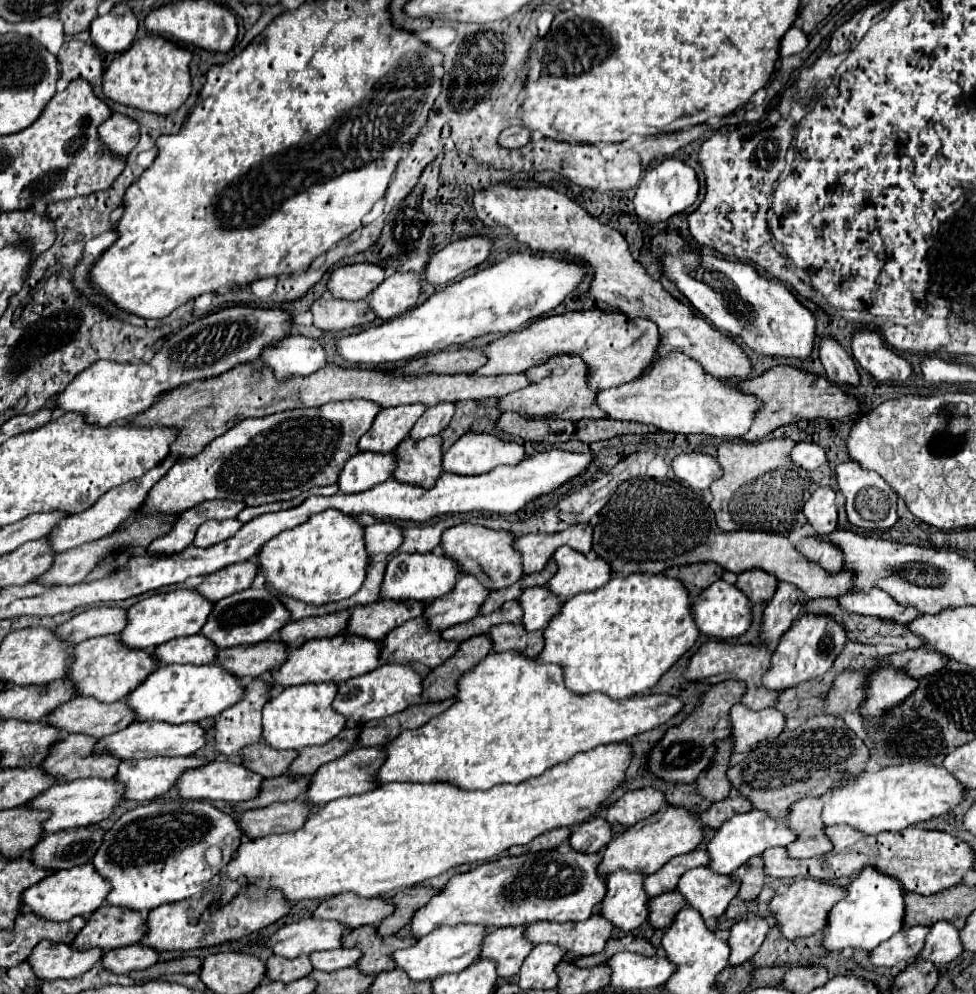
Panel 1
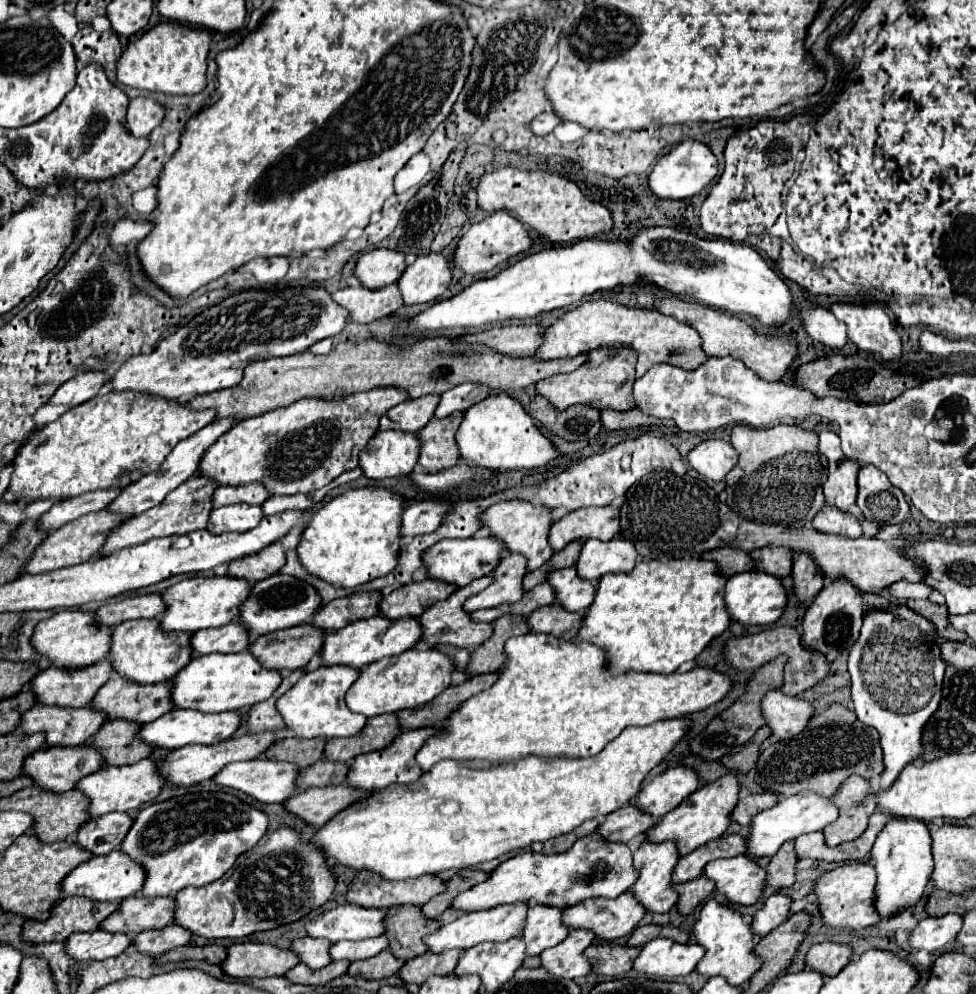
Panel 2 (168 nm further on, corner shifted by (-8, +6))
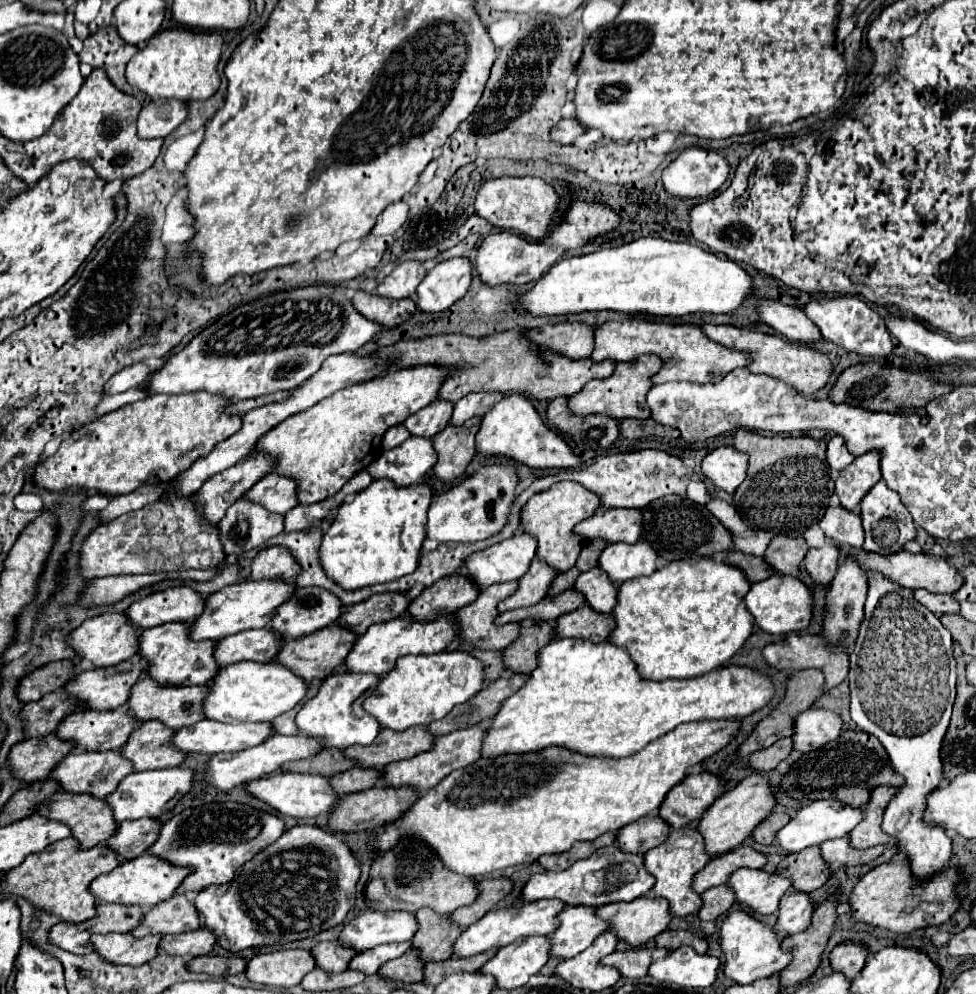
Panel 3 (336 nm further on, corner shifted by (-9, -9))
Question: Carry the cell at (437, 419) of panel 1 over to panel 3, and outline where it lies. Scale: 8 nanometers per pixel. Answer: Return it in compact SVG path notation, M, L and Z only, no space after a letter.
M474 392L466 394L454 404L454 412L450 418L452 426L462 426L466 420L474 416L484 416L498 400L502 400L504 394L500 392Z

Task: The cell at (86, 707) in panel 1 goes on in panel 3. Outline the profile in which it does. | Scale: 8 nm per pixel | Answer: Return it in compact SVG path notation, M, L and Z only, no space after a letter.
M140 678L132 690L130 690L130 698L126 702L126 710L134 714L134 718L138 722L146 722L146 720L158 720L164 726L178 730L182 726L190 726L198 720L202 720L202 696L206 694L206 686L186 686L186 688L158 688L158 684L154 684L154 680L146 680Z

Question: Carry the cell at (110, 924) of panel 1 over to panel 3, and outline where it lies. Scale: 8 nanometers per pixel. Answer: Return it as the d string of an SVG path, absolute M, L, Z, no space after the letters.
M174 896L152 906L130 934L144 938L148 934L182 934L196 928L200 928L200 920L198 912L194 912L194 904L188 902L186 896Z

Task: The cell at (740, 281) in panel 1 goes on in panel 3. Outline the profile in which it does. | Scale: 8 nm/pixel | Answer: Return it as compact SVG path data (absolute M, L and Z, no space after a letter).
M638 238L610 250L598 250L584 256L574 256L556 262L528 292L520 294L514 308L522 308L532 316L568 316L592 310L618 310L626 314L650 314L650 316L686 316L694 312L732 314L754 294L754 282L750 274L728 258L718 258L700 246L668 242L662 238Z

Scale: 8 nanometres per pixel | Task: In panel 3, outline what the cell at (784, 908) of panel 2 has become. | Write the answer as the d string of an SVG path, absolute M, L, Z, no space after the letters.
M786 894L780 900L776 932L778 936L788 936L796 932L804 932L810 924L812 916L812 900L808 894Z

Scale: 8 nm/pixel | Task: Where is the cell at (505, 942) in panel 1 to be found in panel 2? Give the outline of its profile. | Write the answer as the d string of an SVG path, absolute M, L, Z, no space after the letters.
M535 905L529 909L527 925L523 929L523 939L527 945L527 955L539 955L541 951L561 943L569 935L569 927L561 921L563 909L549 905Z

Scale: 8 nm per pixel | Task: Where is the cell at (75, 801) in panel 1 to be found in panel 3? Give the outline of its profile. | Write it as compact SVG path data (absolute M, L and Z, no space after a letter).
M164 768L164 770L146 770L128 774L118 788L106 796L106 804L112 808L114 820L120 824L124 820L138 818L160 818L176 806L176 802L190 790L192 770L190 768Z

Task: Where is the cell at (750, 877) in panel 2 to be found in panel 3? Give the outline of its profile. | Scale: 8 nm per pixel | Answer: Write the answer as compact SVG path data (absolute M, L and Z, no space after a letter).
M740 868L728 878L728 888L734 892L736 900L746 904L752 912L772 914L778 910L780 898L790 888L790 880L764 870Z

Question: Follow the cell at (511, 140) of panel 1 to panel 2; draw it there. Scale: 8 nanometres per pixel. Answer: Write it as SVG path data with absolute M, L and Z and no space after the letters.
M545 111L545 113L541 113L539 117L533 119L531 129L533 129L535 135L547 135L547 133L551 133L559 123L561 123L561 119L559 119L553 111Z

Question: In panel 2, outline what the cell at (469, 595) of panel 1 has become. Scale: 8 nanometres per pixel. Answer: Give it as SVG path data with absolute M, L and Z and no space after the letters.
M509 553L495 567L495 571L493 571L495 581L485 591L481 591L465 601L465 611L473 613L477 609L489 609L489 607L497 607L501 603L519 601L523 597L521 581L523 581L525 573L527 573L525 557L521 557L519 553Z

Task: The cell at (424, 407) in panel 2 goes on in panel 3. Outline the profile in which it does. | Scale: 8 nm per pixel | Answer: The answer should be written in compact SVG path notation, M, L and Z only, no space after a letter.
M436 400L428 404L426 408L418 410L414 416L410 416L404 426L412 436L420 438L432 438L440 430L444 430L450 422L452 416L452 402L446 400Z

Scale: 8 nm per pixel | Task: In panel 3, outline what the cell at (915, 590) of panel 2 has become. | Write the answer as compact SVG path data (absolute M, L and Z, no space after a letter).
M916 590L914 598L936 616L958 612L958 600L954 600L952 594L932 594L926 590Z

